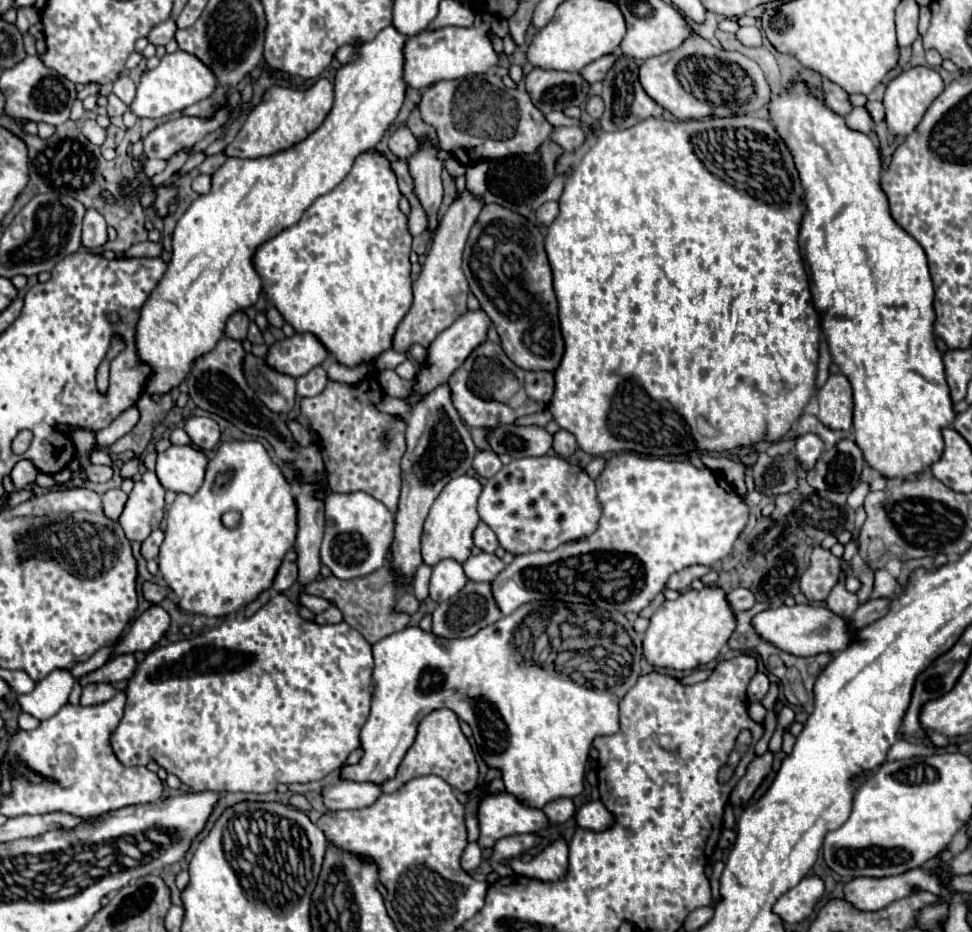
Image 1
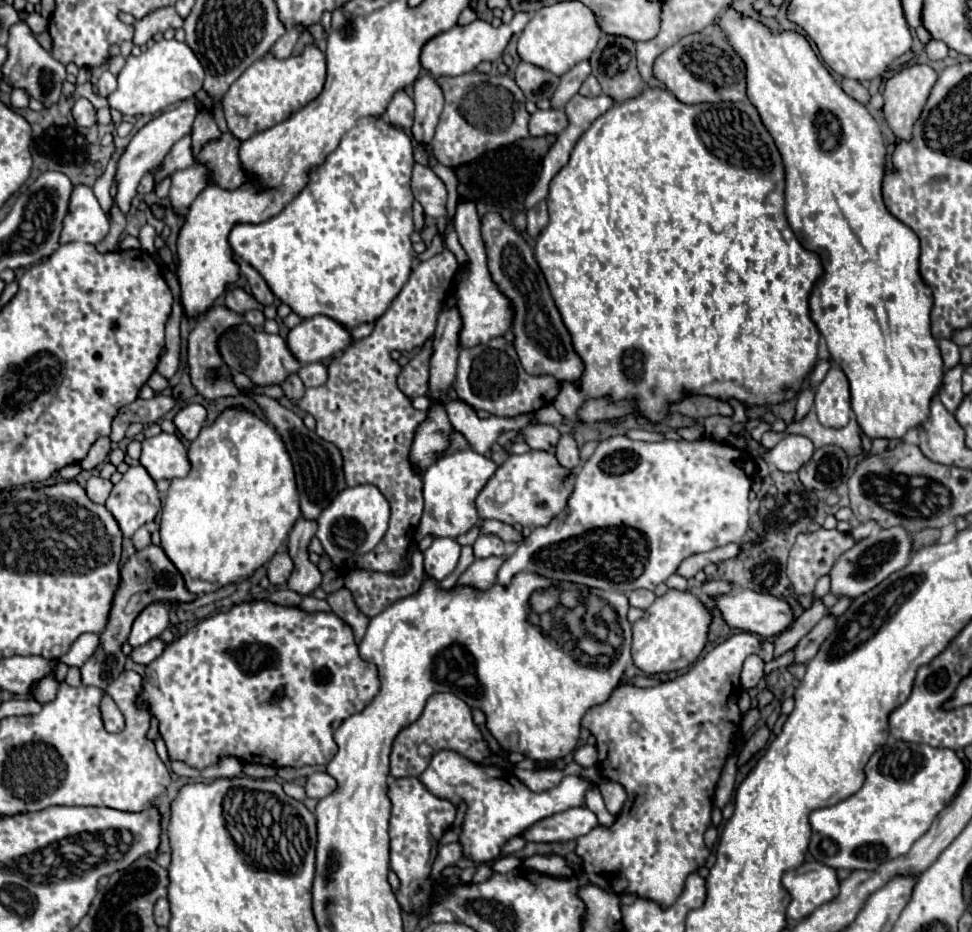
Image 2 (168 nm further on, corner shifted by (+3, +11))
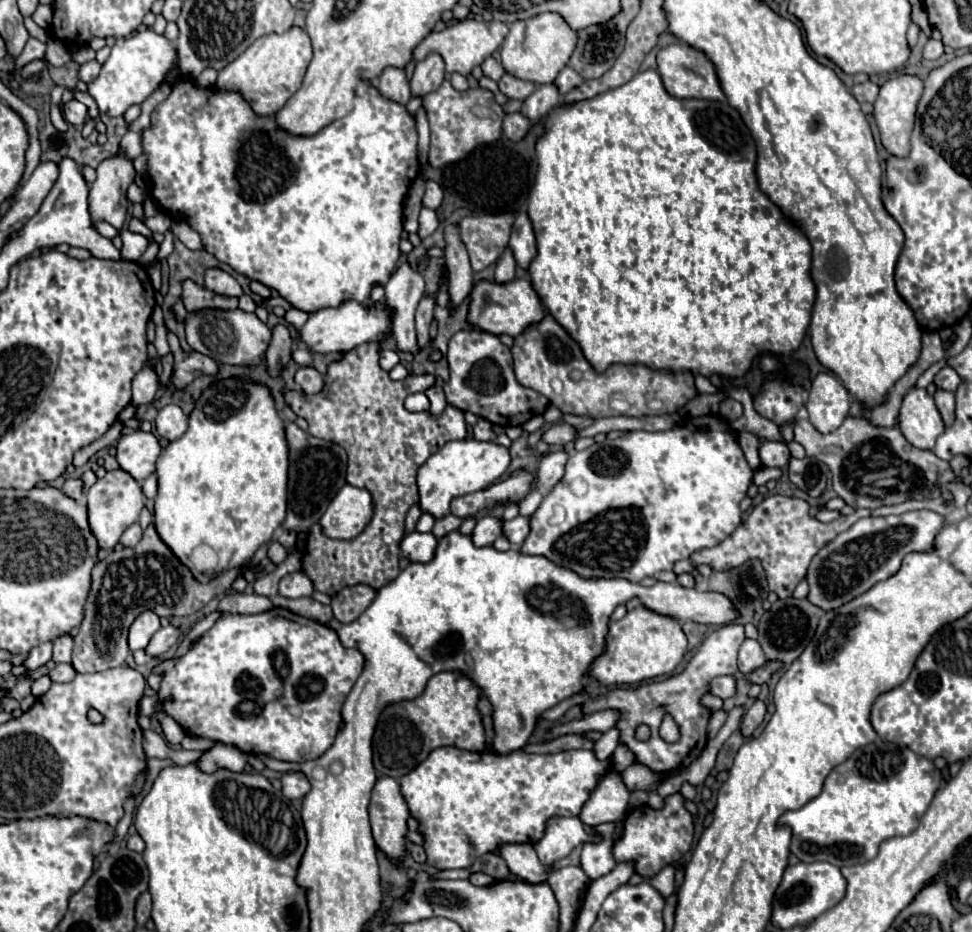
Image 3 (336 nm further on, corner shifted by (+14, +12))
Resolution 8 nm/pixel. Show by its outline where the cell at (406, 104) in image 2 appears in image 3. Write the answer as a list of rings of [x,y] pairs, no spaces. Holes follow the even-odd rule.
[[[389,67],[385,69],[379,79],[375,81],[375,87],[379,89],[379,93],[391,101],[397,101],[399,105],[407,105],[411,99],[411,91],[409,91],[409,81],[405,75],[405,69],[395,69]]]

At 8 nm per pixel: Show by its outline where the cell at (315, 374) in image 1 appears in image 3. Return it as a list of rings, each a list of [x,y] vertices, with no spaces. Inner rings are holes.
[[[299,367],[299,371],[295,373],[295,383],[305,393],[317,393],[323,389],[323,375],[313,367]]]

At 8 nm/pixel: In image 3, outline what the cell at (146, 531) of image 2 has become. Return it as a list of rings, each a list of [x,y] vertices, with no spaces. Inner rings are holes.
[[[133,523],[125,533],[123,533],[123,537],[121,537],[121,545],[123,547],[133,547],[133,545],[137,545],[139,541],[141,541],[141,527],[139,527],[139,523]]]

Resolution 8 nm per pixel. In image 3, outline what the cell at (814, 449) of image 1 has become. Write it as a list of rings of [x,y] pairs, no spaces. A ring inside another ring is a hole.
[[[763,441],[759,447],[759,459],[761,459],[761,465],[783,469],[783,467],[787,467],[791,453],[789,453],[787,445],[781,441]]]

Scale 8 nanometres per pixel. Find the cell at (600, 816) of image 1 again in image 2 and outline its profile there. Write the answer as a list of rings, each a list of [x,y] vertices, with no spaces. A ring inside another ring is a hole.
[[[578,806],[540,820],[536,826],[524,832],[524,838],[532,842],[568,842],[588,834],[596,826],[596,814],[586,806]]]

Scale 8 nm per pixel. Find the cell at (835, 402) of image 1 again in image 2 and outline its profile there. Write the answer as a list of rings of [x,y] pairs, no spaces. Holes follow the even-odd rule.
[[[832,366],[816,388],[814,408],[822,426],[828,428],[844,428],[850,420],[850,386],[846,374]]]

